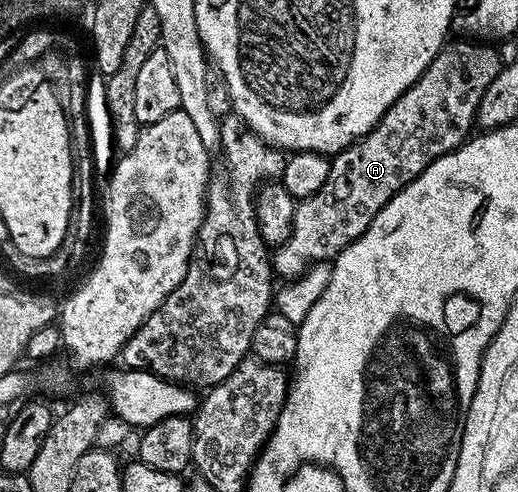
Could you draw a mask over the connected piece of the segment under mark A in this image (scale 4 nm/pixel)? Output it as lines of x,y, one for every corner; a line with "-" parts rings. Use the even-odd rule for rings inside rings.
455,39
444,44
437,56
431,60
427,70
392,103
389,111
375,124
360,141
354,141
348,149
343,149
330,158
329,179
317,191
317,195
306,197
295,206
291,234
283,245
273,253
273,273
279,279
300,277
305,270
316,263
327,263
338,257
349,243
353,243
370,227
373,219
393,199
393,195
401,192
406,185
413,183
429,163
441,159
441,155
458,149
464,141
472,136
476,124
477,107
481,103
481,95
497,79
501,68
498,48
491,43
480,43
475,39

